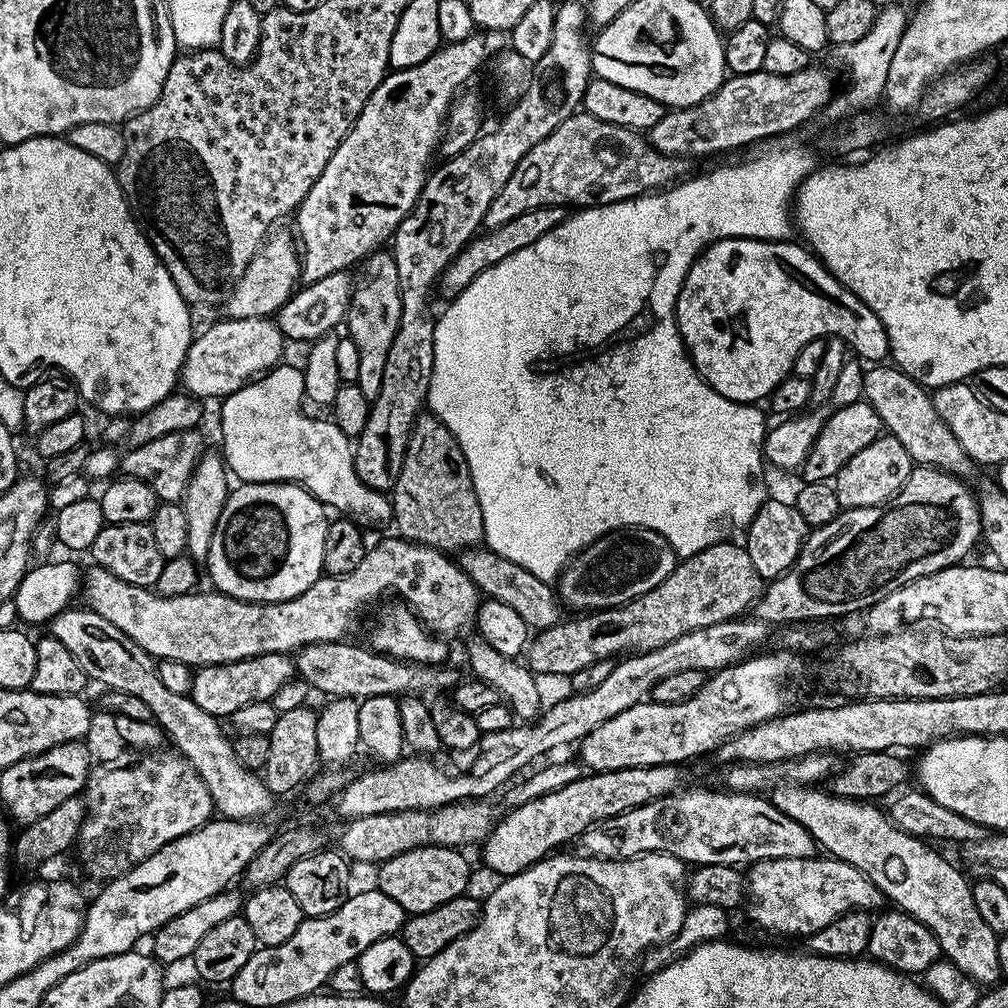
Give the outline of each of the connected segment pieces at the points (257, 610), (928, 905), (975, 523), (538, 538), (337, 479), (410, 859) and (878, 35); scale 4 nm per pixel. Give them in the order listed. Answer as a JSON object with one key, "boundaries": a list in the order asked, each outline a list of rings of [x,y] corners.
{"boundaries":[[[[395,538],[396,540],[380,540],[376,545],[369,547],[364,553],[362,562],[358,562],[358,566],[354,570],[350,570],[350,574],[342,574],[341,576],[330,576],[327,574],[321,575],[319,580],[314,582],[314,586],[310,586],[310,590],[306,590],[302,594],[298,594],[298,598],[287,600],[286,602],[274,602],[273,604],[252,604],[249,600],[239,600],[233,596],[228,596],[225,592],[215,590],[195,590],[176,597],[160,596],[159,593],[151,588],[143,588],[142,586],[130,586],[130,582],[122,582],[122,578],[114,578],[114,574],[107,572],[105,568],[95,566],[89,567],[89,572],[85,571],[82,576],[82,600],[88,611],[94,614],[102,614],[102,618],[106,618],[106,622],[111,622],[112,625],[118,626],[118,630],[122,630],[122,634],[126,634],[126,638],[134,638],[134,642],[138,642],[138,646],[142,646],[142,650],[149,652],[157,661],[173,660],[174,662],[182,662],[189,666],[203,666],[206,664],[235,664],[238,660],[245,660],[251,656],[260,656],[264,652],[283,652],[285,654],[295,653],[297,650],[305,648],[307,644],[317,644],[318,642],[330,642],[331,640],[345,639],[349,634],[348,627],[352,624],[352,619],[363,610],[367,604],[375,602],[379,596],[384,596],[391,590],[395,584],[404,584],[403,603],[407,604],[413,612],[419,616],[420,620],[429,628],[435,635],[441,638],[449,638],[455,632],[460,632],[464,627],[471,625],[476,618],[477,609],[482,603],[482,593],[476,587],[476,583],[470,579],[466,573],[460,569],[459,563],[451,555],[445,554],[436,548],[428,548],[424,544],[413,544],[411,540],[403,538]]],[[[780,782],[771,789],[770,799],[772,805],[786,818],[794,818],[816,840],[821,849],[824,848],[829,857],[846,862],[854,866],[854,870],[862,870],[874,886],[883,894],[885,901],[892,900],[899,911],[918,918],[938,938],[938,946],[943,959],[954,962],[958,970],[962,970],[970,979],[981,986],[992,986],[1001,979],[1000,963],[998,962],[998,932],[995,932],[988,923],[989,917],[974,906],[972,884],[967,880],[946,857],[940,852],[935,852],[931,843],[925,842],[919,836],[906,834],[902,829],[893,824],[887,815],[884,816],[870,802],[860,800],[843,800],[840,796],[833,796],[827,790],[816,786],[805,786],[791,782]]],[[[916,466],[913,467],[908,480],[904,483],[904,487],[892,497],[889,503],[885,505],[879,504],[878,506],[866,506],[865,508],[845,508],[836,515],[834,522],[826,522],[826,526],[811,529],[808,537],[804,539],[804,545],[798,554],[796,563],[785,570],[779,578],[771,581],[765,587],[764,595],[756,601],[754,605],[755,619],[765,620],[770,626],[792,626],[797,622],[828,622],[831,621],[831,616],[837,616],[837,618],[851,616],[853,612],[862,612],[872,604],[876,604],[882,598],[886,598],[886,594],[898,590],[903,584],[910,583],[911,580],[929,576],[938,570],[948,568],[951,564],[961,563],[967,557],[964,555],[975,546],[976,540],[978,544],[982,536],[977,493],[973,489],[971,492],[964,484],[967,483],[961,477],[953,476],[950,472],[944,472],[941,468]]],[[[794,142],[780,144],[777,148],[762,149],[757,156],[752,156],[749,160],[740,160],[737,164],[720,164],[717,168],[712,168],[709,172],[702,173],[701,176],[689,175],[687,178],[681,179],[663,190],[649,192],[646,196],[635,196],[622,202],[598,204],[591,208],[573,211],[573,216],[571,213],[557,228],[542,234],[542,238],[538,238],[538,242],[534,242],[534,246],[525,246],[524,249],[510,254],[510,258],[502,258],[502,262],[498,262],[494,266],[487,268],[482,274],[478,274],[478,278],[474,278],[474,282],[470,282],[470,286],[466,286],[466,290],[462,290],[462,294],[458,294],[449,303],[452,305],[441,316],[438,316],[434,324],[432,334],[432,385],[428,387],[426,404],[430,409],[431,415],[437,416],[448,427],[450,434],[454,434],[454,438],[466,458],[468,469],[470,470],[470,478],[474,482],[478,506],[482,510],[482,522],[484,523],[483,543],[487,547],[491,548],[492,551],[502,558],[510,558],[510,562],[518,562],[518,566],[522,566],[522,570],[530,570],[530,574],[534,574],[534,578],[542,578],[552,582],[568,567],[573,558],[579,556],[594,541],[608,535],[610,532],[618,532],[621,528],[649,528],[654,530],[658,534],[662,534],[662,538],[666,538],[670,542],[670,546],[676,552],[677,557],[683,558],[698,554],[702,550],[706,550],[711,544],[721,543],[727,537],[724,535],[731,530],[732,524],[746,526],[750,523],[754,518],[754,514],[764,504],[766,499],[764,484],[760,481],[760,475],[763,474],[764,468],[766,469],[766,461],[763,454],[766,425],[764,426],[764,412],[760,409],[763,407],[756,404],[739,404],[734,402],[730,398],[718,394],[718,390],[711,388],[701,378],[698,370],[692,364],[692,359],[688,357],[688,352],[684,348],[684,340],[680,337],[680,331],[676,325],[676,299],[680,293],[682,282],[690,270],[690,266],[708,245],[714,244],[718,240],[729,240],[739,236],[745,236],[748,240],[787,241],[791,237],[788,235],[794,232],[794,216],[790,209],[794,204],[796,189],[803,184],[804,179],[813,172],[817,164],[818,161],[812,157],[812,152],[806,145]]],[[[283,362],[276,364],[271,370],[265,371],[259,378],[223,397],[222,430],[219,439],[224,439],[222,455],[226,467],[237,481],[245,484],[299,484],[307,488],[308,493],[329,509],[337,508],[337,513],[347,519],[355,520],[361,526],[367,524],[384,524],[393,519],[392,502],[385,493],[367,488],[360,481],[354,466],[353,441],[333,423],[331,419],[315,420],[300,409],[305,403],[304,373],[294,366]]],[[[430,844],[423,848],[412,848],[408,852],[385,860],[378,868],[378,872],[380,872],[379,891],[386,893],[390,898],[394,898],[394,902],[398,902],[398,906],[402,906],[405,913],[415,914],[434,910],[434,906],[442,906],[446,902],[450,902],[450,898],[458,898],[469,891],[468,860],[460,852],[463,851],[456,848],[445,848],[439,844]]],[[[893,2],[890,7],[877,11],[874,26],[870,26],[869,32],[847,49],[848,60],[853,66],[852,89],[845,96],[837,95],[831,101],[830,112],[833,112],[836,118],[847,117],[857,110],[871,109],[872,103],[883,97],[886,74],[890,74],[890,58],[894,58],[894,50],[898,50],[898,42],[902,42],[902,34],[909,19],[909,13],[907,11],[904,13],[900,2]]]]}

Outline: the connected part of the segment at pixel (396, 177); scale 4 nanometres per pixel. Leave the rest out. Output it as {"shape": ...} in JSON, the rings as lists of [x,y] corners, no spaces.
{"shape":[[[479,35],[462,38],[462,42],[445,43],[418,66],[389,71],[374,94],[370,94],[366,106],[362,106],[358,118],[352,124],[352,129],[346,138],[342,138],[330,162],[326,162],[326,170],[322,170],[318,182],[314,182],[310,194],[306,194],[294,213],[294,232],[302,249],[300,278],[305,285],[316,283],[328,274],[351,269],[351,264],[359,265],[377,251],[383,245],[380,243],[384,239],[385,243],[408,217],[424,188],[428,163],[441,147],[452,101],[467,85],[464,83],[483,66],[484,59],[489,59],[488,44]]]}

